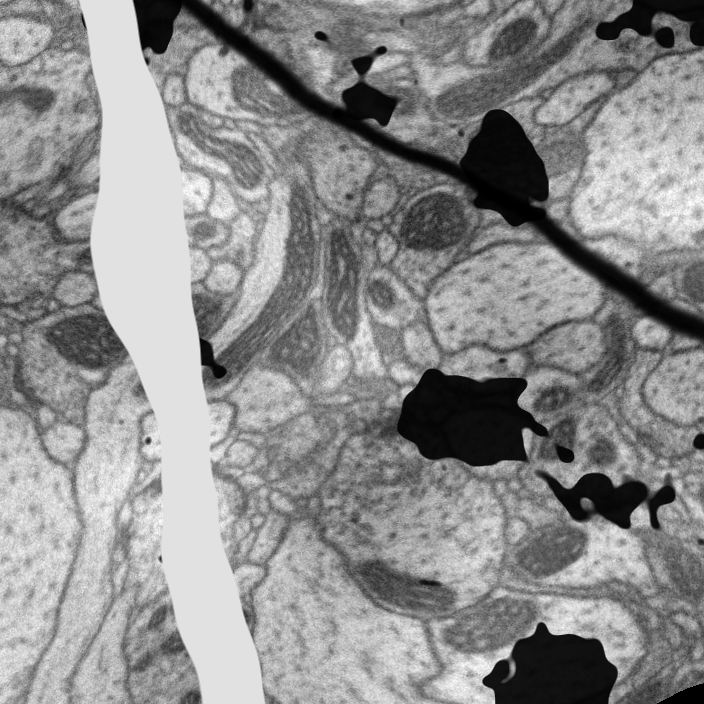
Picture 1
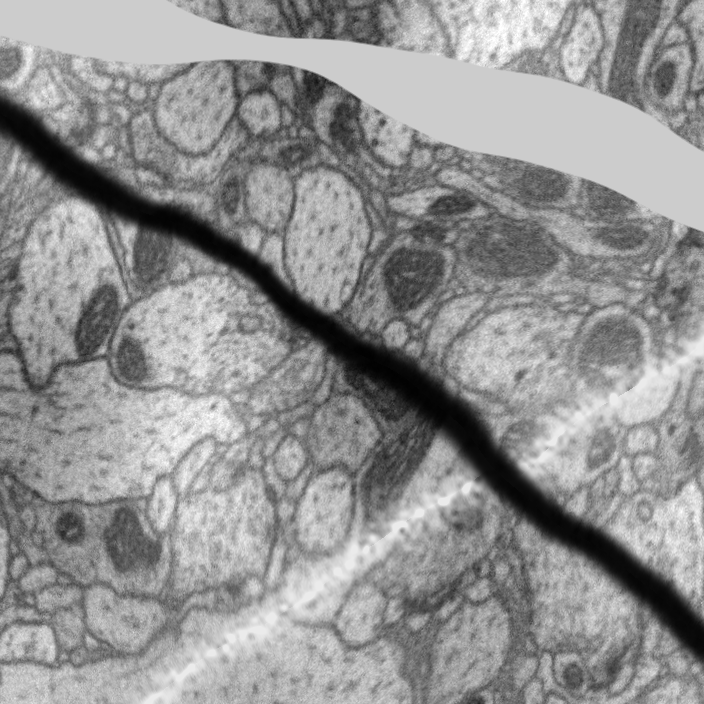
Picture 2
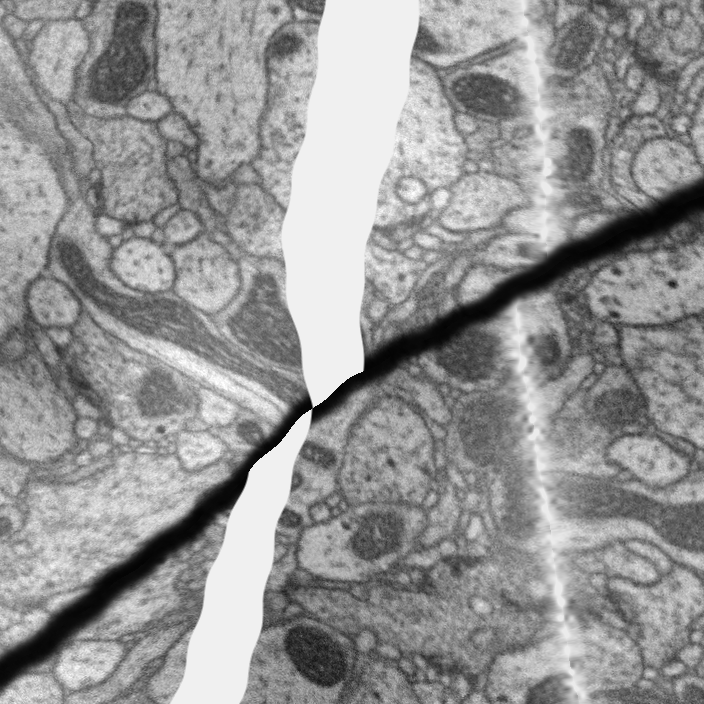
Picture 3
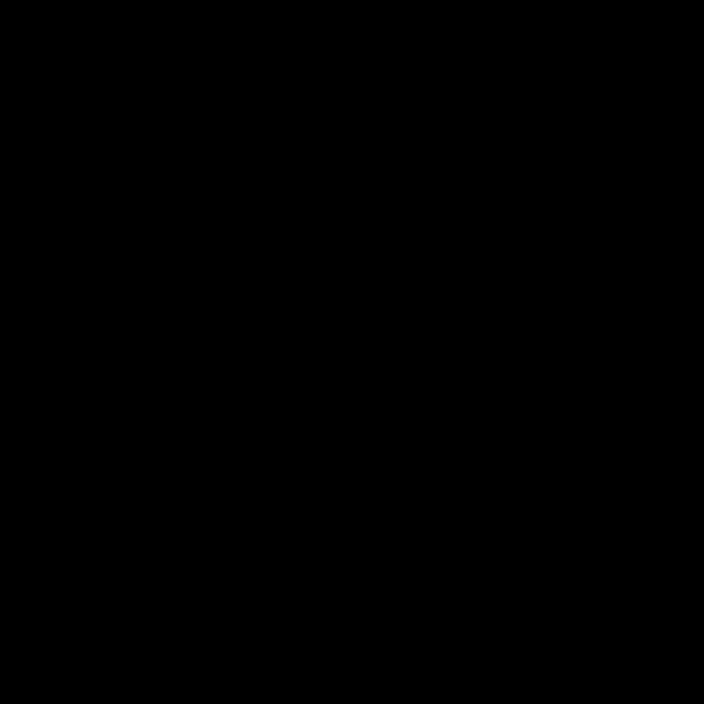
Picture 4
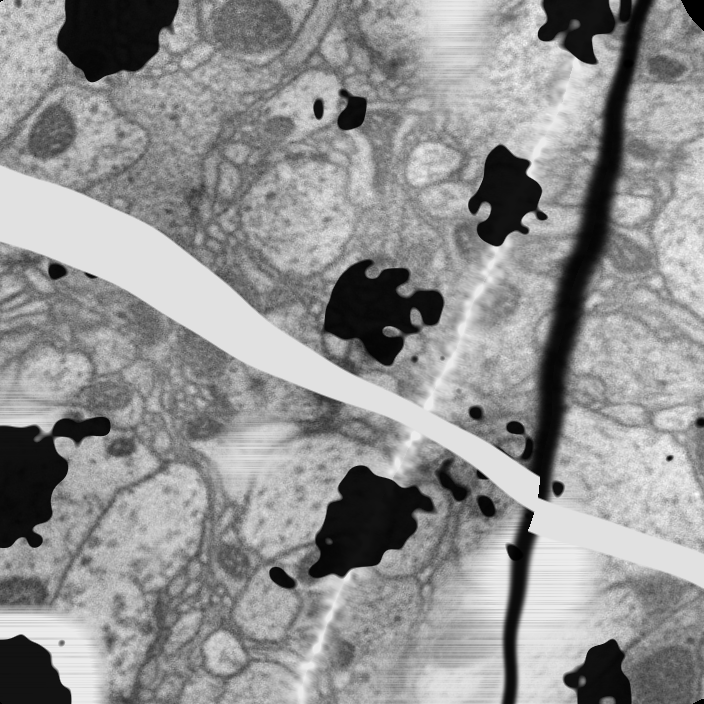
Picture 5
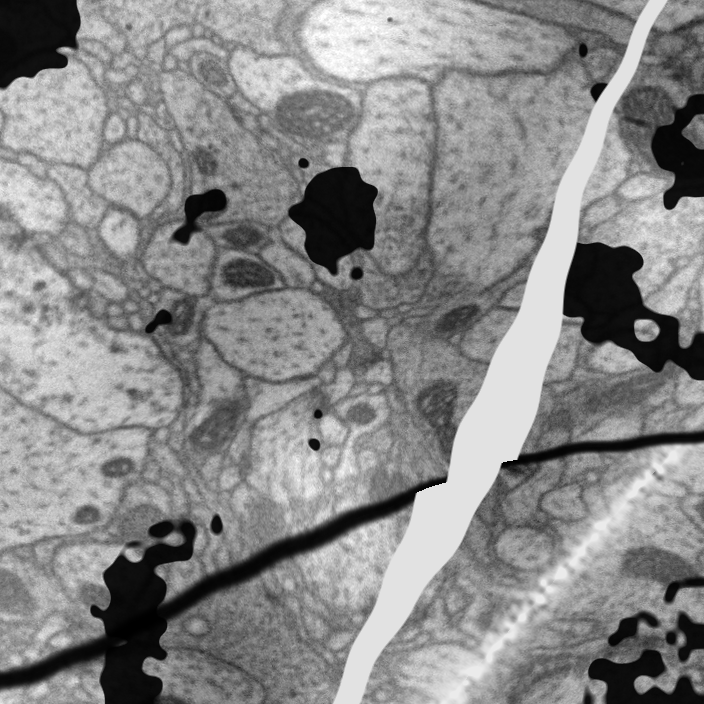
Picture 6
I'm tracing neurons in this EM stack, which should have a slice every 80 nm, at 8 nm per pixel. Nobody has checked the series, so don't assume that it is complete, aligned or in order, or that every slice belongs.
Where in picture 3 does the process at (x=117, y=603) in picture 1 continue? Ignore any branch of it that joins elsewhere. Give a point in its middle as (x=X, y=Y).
(x=61, y=48)

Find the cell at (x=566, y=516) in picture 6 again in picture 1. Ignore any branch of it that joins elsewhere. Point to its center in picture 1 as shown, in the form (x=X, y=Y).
(x=75, y=289)

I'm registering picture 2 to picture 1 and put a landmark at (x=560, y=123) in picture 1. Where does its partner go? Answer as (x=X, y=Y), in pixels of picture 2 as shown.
(x=558, y=62)

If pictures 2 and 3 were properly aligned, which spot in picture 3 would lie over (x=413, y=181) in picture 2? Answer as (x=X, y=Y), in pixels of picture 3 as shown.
(x=574, y=321)

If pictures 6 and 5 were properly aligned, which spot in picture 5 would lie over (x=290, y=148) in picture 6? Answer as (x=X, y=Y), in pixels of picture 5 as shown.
(x=429, y=625)

